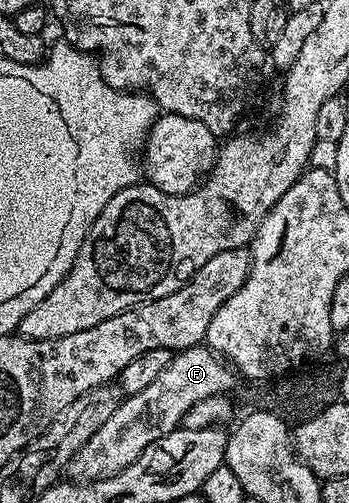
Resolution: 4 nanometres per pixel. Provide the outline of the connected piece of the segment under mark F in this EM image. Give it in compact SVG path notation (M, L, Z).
M207 346L184 348L174 355L172 362L159 373L155 382L151 382L151 386L147 386L147 390L139 390L122 399L115 414L111 414L111 418L107 418L107 422L103 422L103 426L99 426L99 430L95 430L95 434L91 434L73 455L68 475L73 475L70 477L74 481L88 482L119 474L119 470L135 462L151 444L182 427L187 410L191 410L195 402L232 393L233 376L234 369Z

